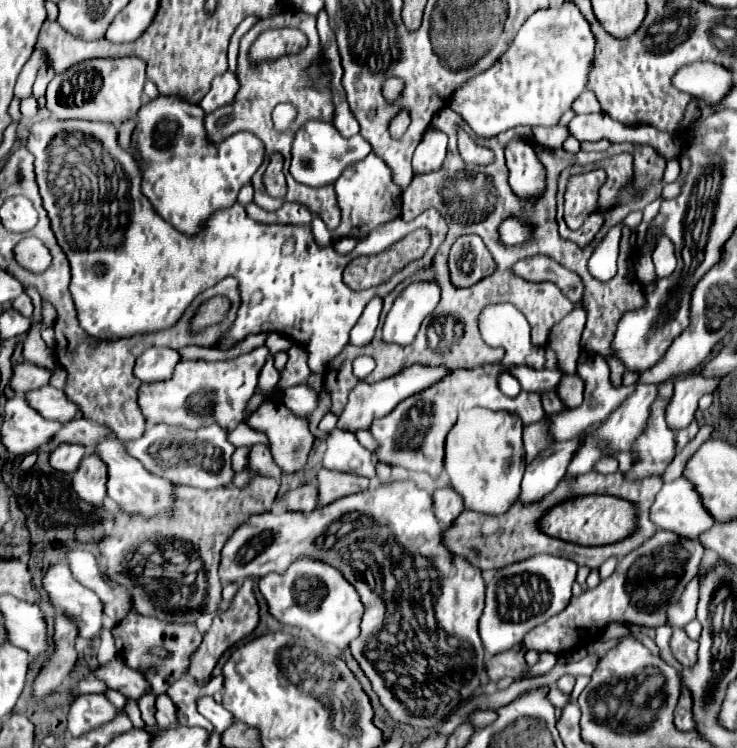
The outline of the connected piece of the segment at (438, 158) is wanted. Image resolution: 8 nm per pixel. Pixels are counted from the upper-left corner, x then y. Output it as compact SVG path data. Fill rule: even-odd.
M438 130L426 132L414 152L414 160L412 160L414 174L438 170L446 158L446 144L448 144L448 138L444 132L438 132Z

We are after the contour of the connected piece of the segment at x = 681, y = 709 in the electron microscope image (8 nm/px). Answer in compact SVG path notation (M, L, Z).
M690 690L680 692L678 706L674 710L674 726L682 732L694 730L694 718L692 718L692 694Z

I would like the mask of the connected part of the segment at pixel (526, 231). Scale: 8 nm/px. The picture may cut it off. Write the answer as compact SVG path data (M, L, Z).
M504 218L498 226L498 234L500 234L500 242L504 246L518 246L524 244L532 238L532 224L524 222L522 218Z

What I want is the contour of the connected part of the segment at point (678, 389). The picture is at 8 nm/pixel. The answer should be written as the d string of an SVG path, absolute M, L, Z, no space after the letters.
M690 372L686 376L680 376L674 382L674 396L666 410L668 426L674 430L686 428L698 410L698 400L704 394L716 392L716 386L720 386L720 376L704 376L700 372Z

